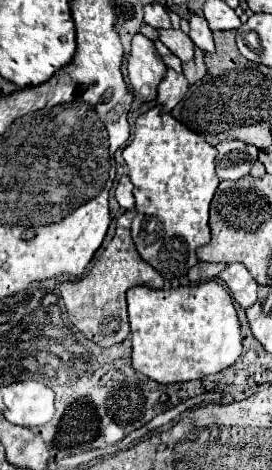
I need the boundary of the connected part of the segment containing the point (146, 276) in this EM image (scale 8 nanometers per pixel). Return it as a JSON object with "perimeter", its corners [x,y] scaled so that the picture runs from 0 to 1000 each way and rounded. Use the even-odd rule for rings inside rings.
{"perimeter":[[[467,447],[430,468],[430,494],[401,523],[379,532],[379,540],[349,553],[327,583],[276,600],[232,600],[224,604],[224,634],[239,643],[254,681],[290,698],[335,728],[401,740],[415,732],[452,728],[474,719],[474,677],[467,677],[467,643],[460,621],[482,609],[563,609],[599,613],[592,583],[555,570],[496,532],[496,519],[482,511],[482,468],[496,460],[496,447]]]}

